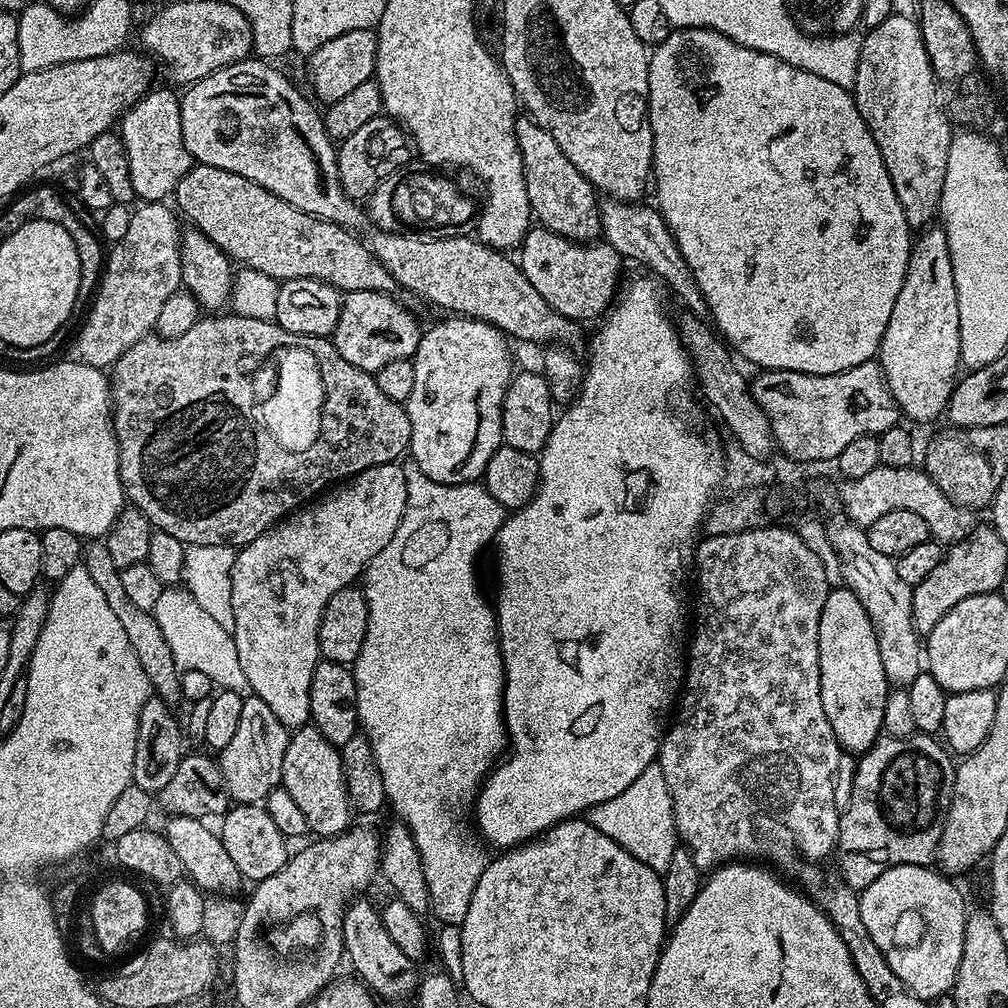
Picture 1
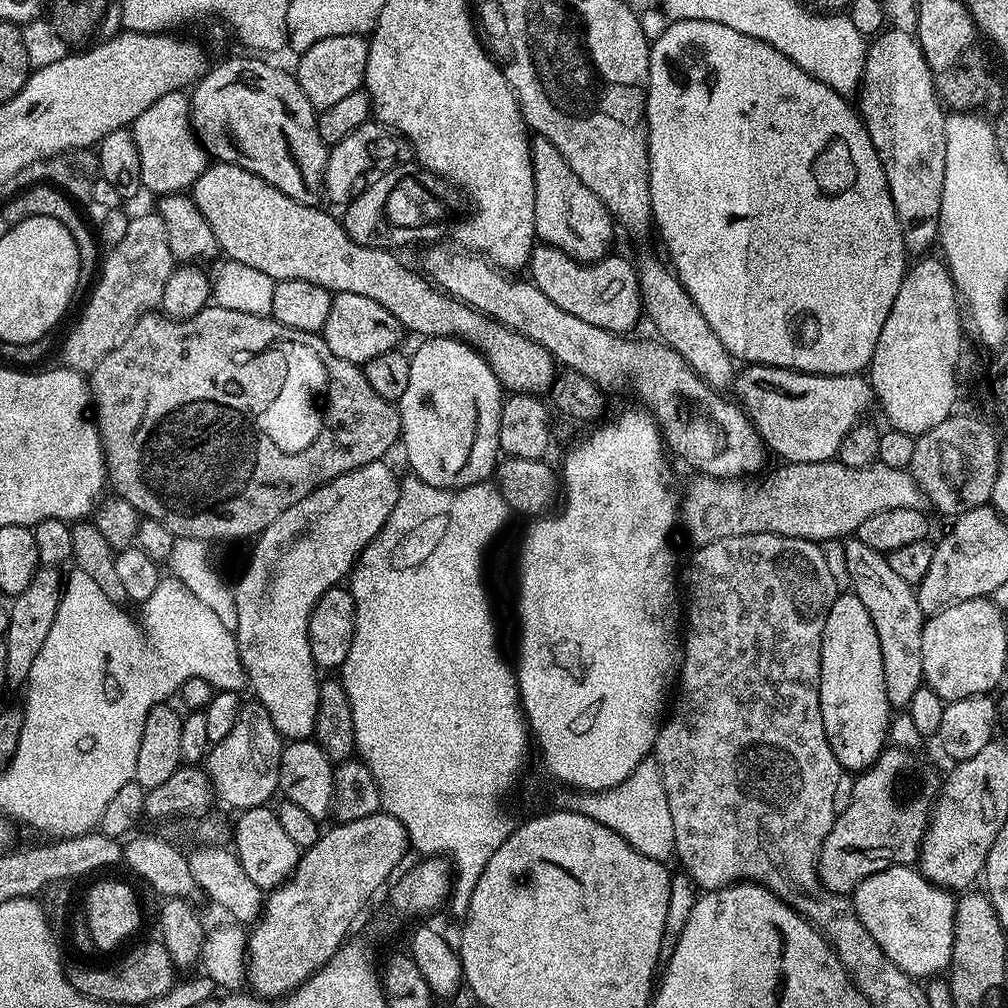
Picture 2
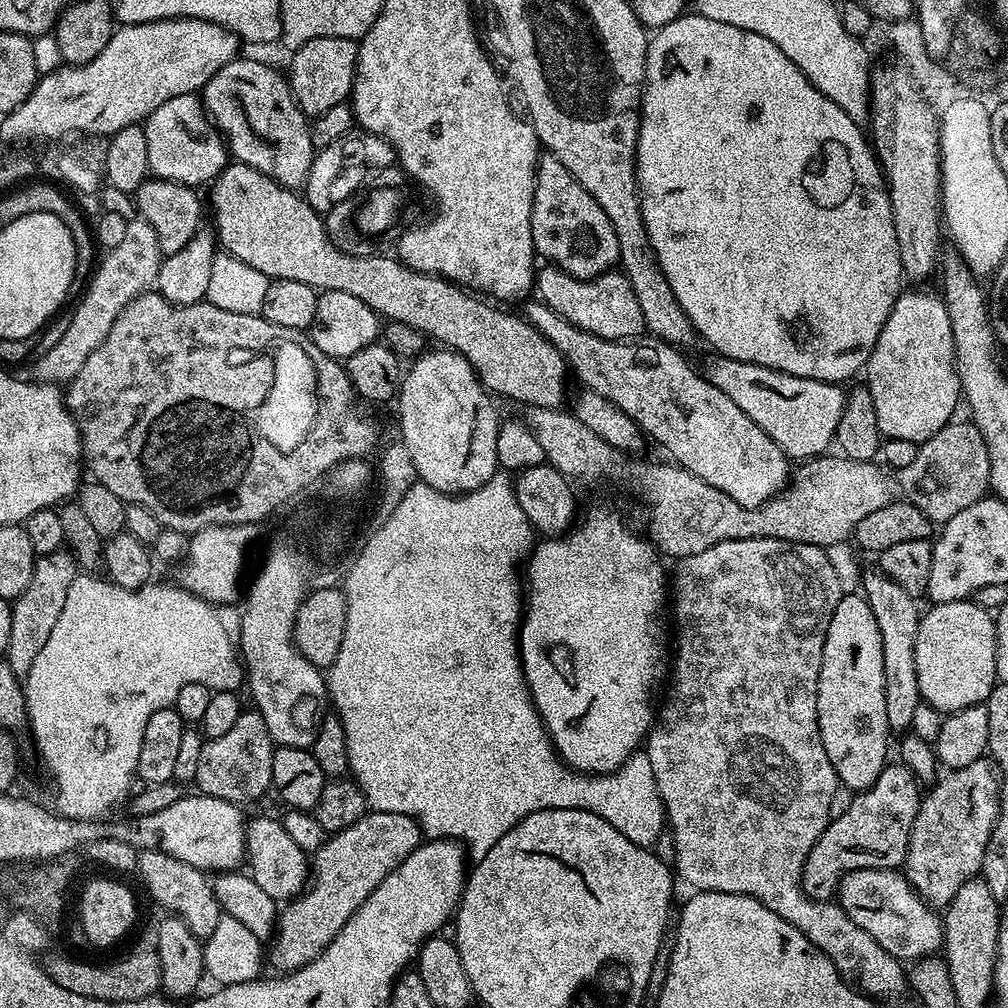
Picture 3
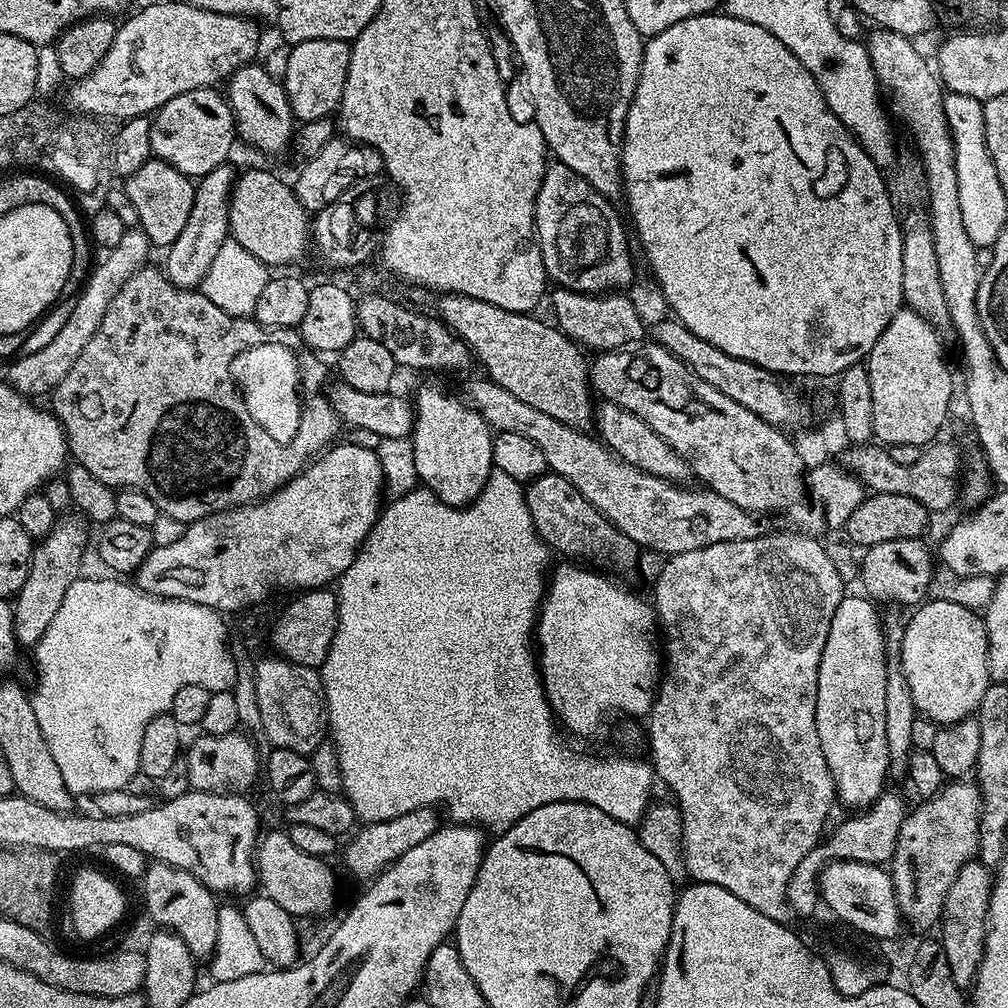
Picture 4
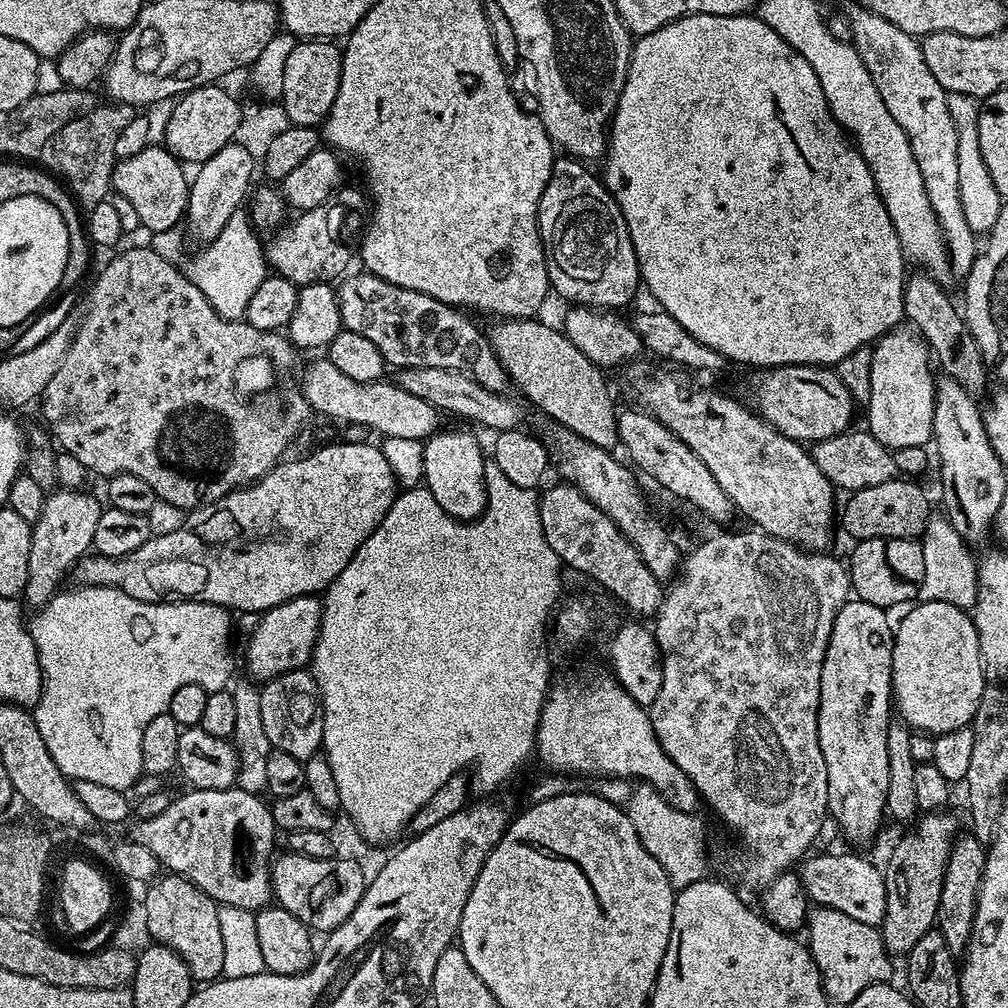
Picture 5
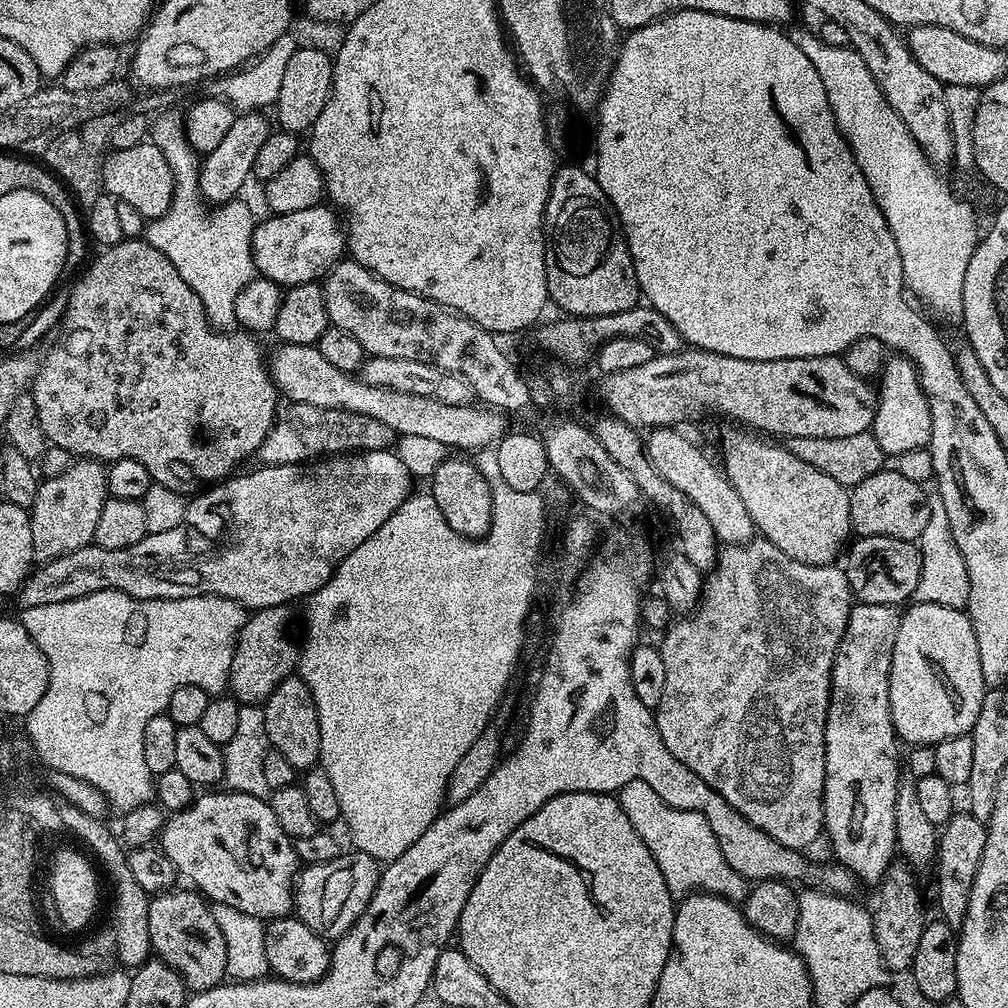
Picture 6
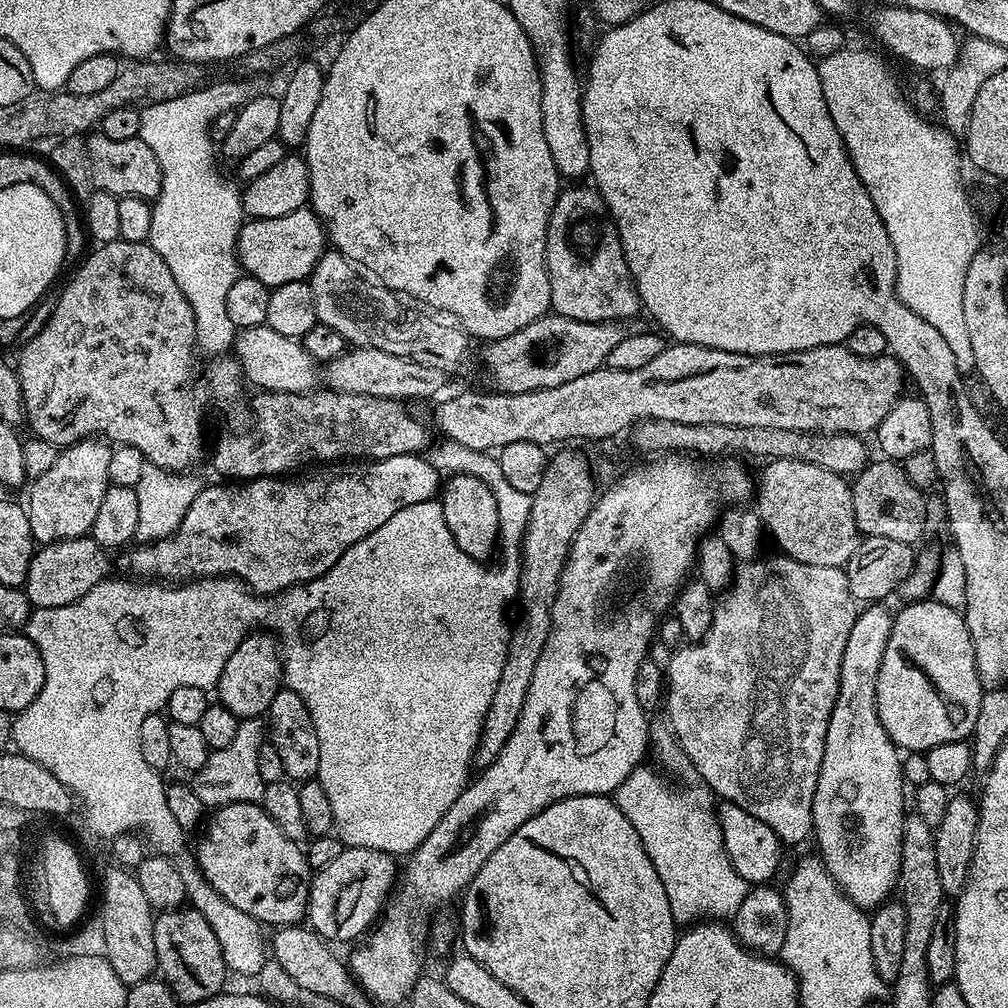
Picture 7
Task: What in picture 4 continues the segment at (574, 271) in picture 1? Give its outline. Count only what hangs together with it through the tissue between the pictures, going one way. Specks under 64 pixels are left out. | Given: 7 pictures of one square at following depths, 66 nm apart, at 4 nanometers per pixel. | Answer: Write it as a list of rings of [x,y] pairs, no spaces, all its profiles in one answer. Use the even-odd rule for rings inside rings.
[[[557,287],[552,296],[552,312],[556,315],[555,327],[575,340],[581,349],[593,348],[593,353],[617,352],[620,348],[631,348],[645,339],[644,320],[630,297],[619,291],[607,294],[575,292]]]

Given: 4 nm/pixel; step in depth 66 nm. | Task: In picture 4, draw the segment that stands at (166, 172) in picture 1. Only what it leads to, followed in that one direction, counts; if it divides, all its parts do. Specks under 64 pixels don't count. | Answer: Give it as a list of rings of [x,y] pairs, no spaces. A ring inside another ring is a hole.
[[[215,87],[186,90],[186,94],[178,94],[178,98],[170,98],[170,102],[156,109],[151,117],[152,129],[150,130],[150,146],[155,159],[166,162],[174,166],[174,170],[193,178],[210,174],[210,170],[214,170],[218,165],[229,163],[228,155],[232,152],[232,143],[237,143],[238,140],[236,119],[232,108],[228,105],[225,93],[216,91],[220,90]]]

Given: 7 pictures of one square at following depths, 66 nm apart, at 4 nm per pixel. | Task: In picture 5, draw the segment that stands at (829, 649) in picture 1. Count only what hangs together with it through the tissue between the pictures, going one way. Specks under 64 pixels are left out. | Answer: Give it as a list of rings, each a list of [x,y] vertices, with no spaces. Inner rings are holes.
[[[849,599],[847,604],[838,610],[834,618],[834,626],[830,634],[830,642],[826,646],[826,654],[822,662],[820,675],[820,709],[818,710],[818,746],[822,746],[822,758],[826,758],[826,778],[828,779],[828,811],[840,823],[843,839],[853,840],[856,844],[864,844],[876,836],[880,828],[880,819],[885,819],[886,786],[890,786],[890,758],[886,754],[886,730],[890,713],[894,708],[892,698],[892,641],[894,639],[893,621],[888,621],[889,613],[883,608],[874,606],[865,600]]]

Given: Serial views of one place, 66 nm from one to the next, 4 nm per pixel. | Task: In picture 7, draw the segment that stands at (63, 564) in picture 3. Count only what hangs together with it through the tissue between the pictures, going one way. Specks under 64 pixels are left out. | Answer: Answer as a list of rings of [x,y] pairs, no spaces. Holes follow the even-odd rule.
[[[100,438],[69,444],[57,451],[54,466],[50,466],[46,474],[35,477],[27,485],[26,511],[37,545],[53,544],[91,533],[94,518],[98,518],[98,509],[102,507],[102,498],[108,489],[111,453],[112,448]]]

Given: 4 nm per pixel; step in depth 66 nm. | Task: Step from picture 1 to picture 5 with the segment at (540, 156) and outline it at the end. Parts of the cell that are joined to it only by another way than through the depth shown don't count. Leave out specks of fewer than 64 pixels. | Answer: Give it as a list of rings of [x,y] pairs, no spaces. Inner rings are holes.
[[[560,158],[552,161],[552,177],[546,186],[546,190],[542,190],[542,198],[540,199],[540,211],[538,213],[538,223],[540,225],[540,240],[544,244],[544,257],[546,258],[546,266],[548,267],[548,283],[551,291],[556,292],[564,300],[569,300],[567,303],[572,306],[583,306],[593,310],[620,310],[623,309],[623,304],[628,304],[636,296],[636,291],[641,291],[642,281],[640,278],[640,267],[638,266],[638,258],[634,254],[634,246],[630,242],[630,234],[628,227],[624,221],[622,210],[616,204],[616,200],[608,189],[604,187],[599,179],[592,177],[592,172],[587,163],[581,162],[575,158]]]

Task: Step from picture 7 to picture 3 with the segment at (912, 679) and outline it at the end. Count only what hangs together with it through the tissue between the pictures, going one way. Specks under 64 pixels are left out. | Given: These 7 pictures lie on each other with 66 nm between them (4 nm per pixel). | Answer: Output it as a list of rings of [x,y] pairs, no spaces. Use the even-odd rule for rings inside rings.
[[[971,599],[955,600],[954,602],[946,602],[945,604],[932,604],[929,612],[925,611],[920,618],[918,626],[918,634],[914,642],[914,666],[918,666],[918,690],[920,691],[920,699],[925,704],[934,706],[942,714],[957,712],[966,706],[974,706],[987,701],[992,689],[996,687],[998,681],[996,679],[996,621],[993,613],[987,608],[983,608],[981,604],[973,602]]]

